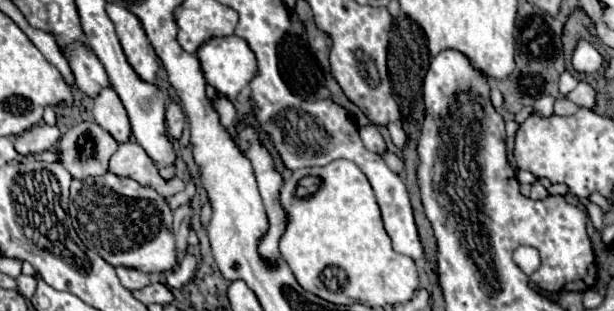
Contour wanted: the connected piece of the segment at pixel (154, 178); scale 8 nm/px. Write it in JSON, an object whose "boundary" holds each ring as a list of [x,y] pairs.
{"boundary":[[[133,141],[119,145],[119,149],[115,151],[115,155],[109,161],[109,171],[119,177],[133,179],[139,185],[151,187],[163,197],[171,197],[185,189],[185,183],[179,177],[173,179],[173,183],[165,183],[165,179],[161,179],[161,175],[157,175],[157,167],[153,167],[153,161]]]}

